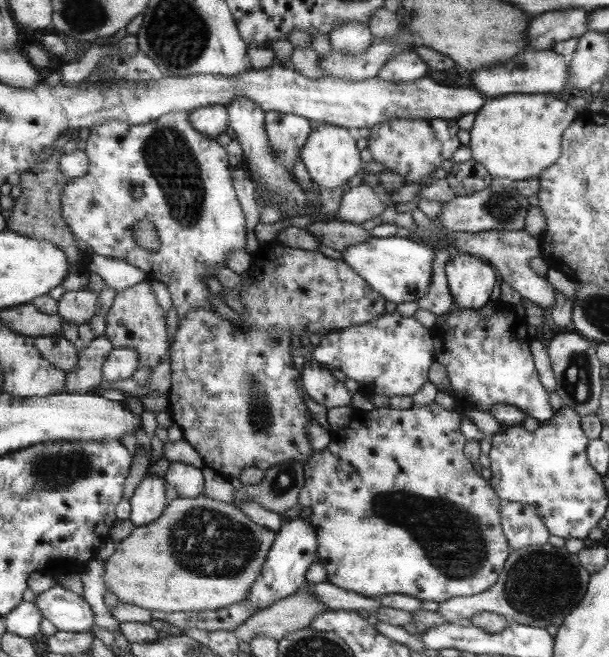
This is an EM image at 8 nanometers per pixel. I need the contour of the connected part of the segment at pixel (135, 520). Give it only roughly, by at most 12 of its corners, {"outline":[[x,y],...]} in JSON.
{"outline":[[147,474],[129,499],[130,521],[146,526],[162,516],[167,483]]}

